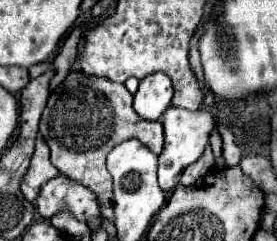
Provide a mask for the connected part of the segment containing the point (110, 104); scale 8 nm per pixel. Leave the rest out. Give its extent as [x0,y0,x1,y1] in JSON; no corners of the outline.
[39,69,163,207]

